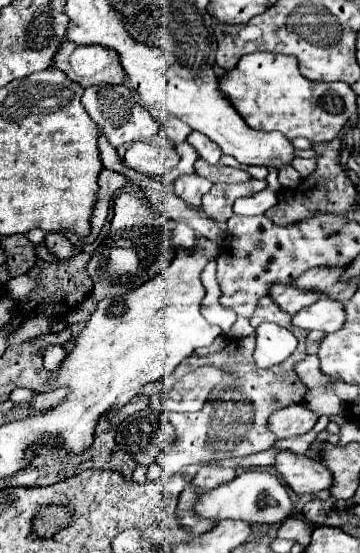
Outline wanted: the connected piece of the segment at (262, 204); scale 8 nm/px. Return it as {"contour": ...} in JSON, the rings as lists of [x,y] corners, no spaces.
{"contour":[[[269,170],[267,176],[267,188],[249,196],[249,198],[239,198],[233,204],[233,212],[241,216],[255,216],[255,214],[265,214],[271,206],[277,202],[277,192],[279,192],[279,182],[277,182],[277,170]]]}

